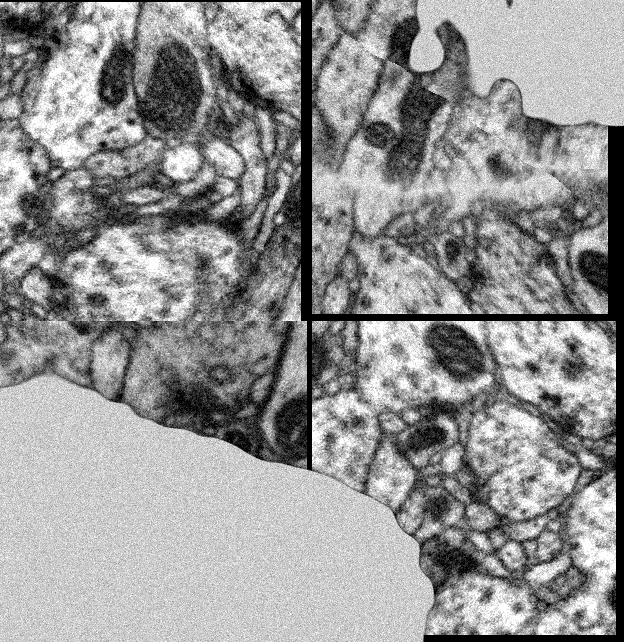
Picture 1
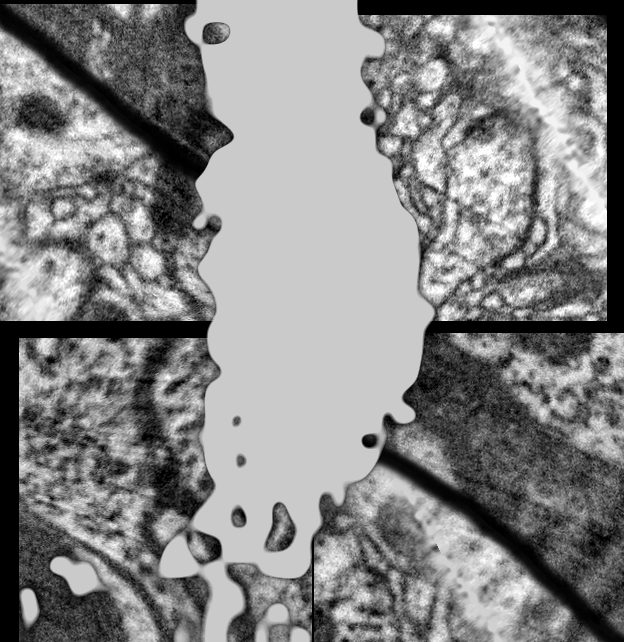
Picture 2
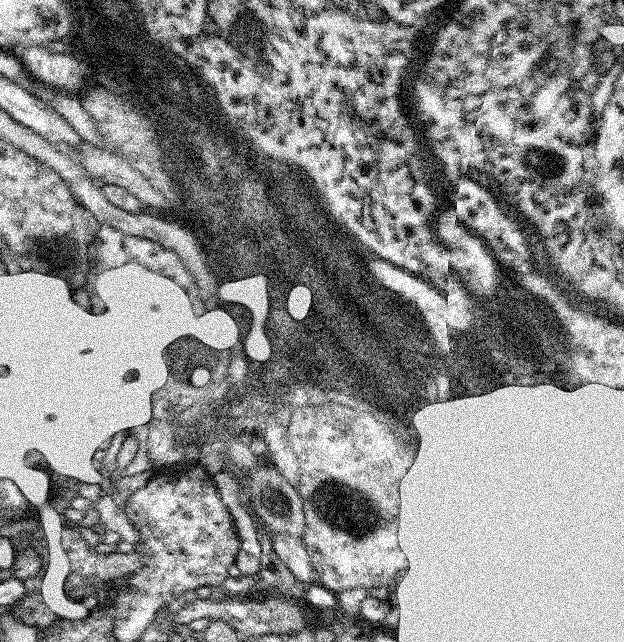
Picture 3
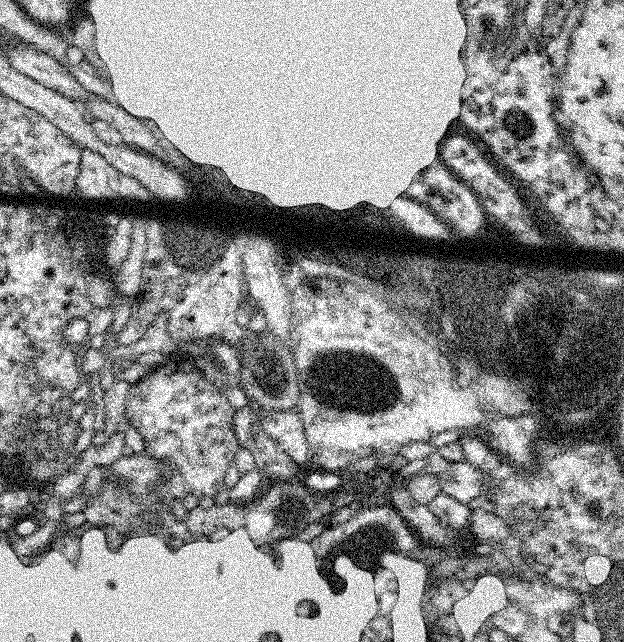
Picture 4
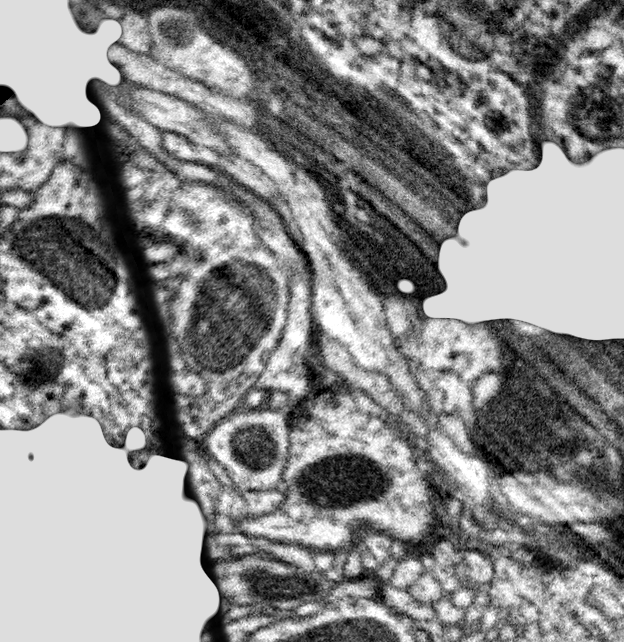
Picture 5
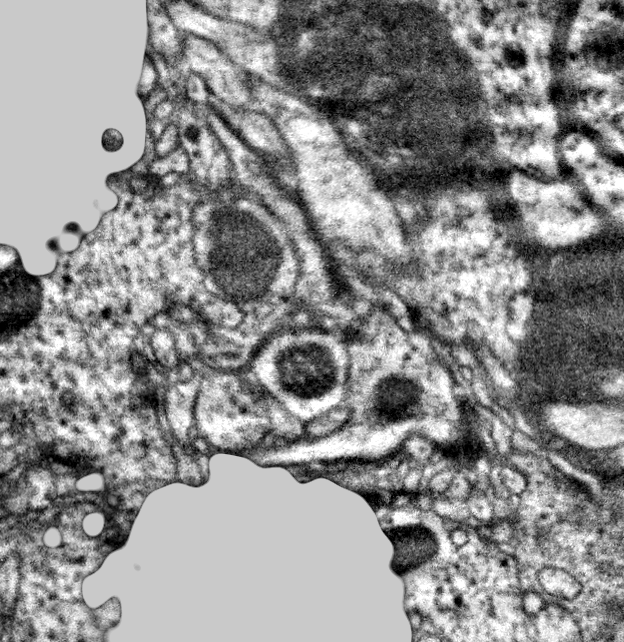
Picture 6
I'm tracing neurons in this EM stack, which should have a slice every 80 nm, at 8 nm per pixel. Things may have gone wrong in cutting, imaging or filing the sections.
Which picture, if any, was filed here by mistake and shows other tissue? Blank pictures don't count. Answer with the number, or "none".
1

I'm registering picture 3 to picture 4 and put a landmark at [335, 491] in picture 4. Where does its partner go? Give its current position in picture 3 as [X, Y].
[336, 611]

